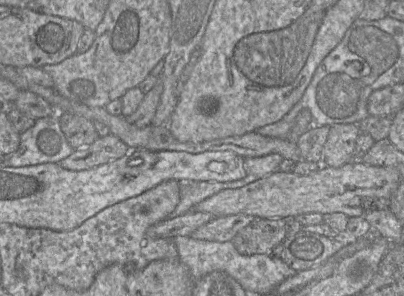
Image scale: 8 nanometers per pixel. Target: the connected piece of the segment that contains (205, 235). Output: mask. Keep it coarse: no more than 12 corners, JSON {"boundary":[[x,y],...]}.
{"boundary":[[245,213],[213,218],[190,236],[231,241],[254,216]]}

